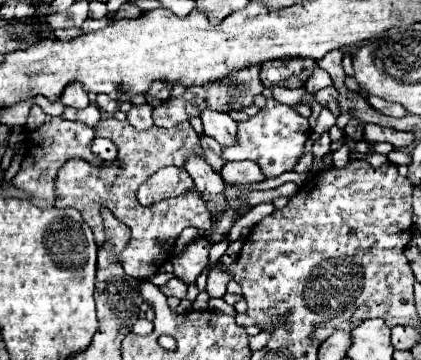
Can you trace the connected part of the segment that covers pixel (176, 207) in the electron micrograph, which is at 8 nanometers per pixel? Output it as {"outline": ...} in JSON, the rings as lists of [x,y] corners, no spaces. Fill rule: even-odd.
{"outline":[[[112,117],[102,119],[96,127],[100,137],[108,137],[118,147],[118,157],[108,163],[104,169],[88,165],[86,161],[66,161],[66,165],[58,171],[56,179],[56,207],[74,207],[78,209],[78,191],[88,191],[88,207],[92,215],[100,215],[100,207],[108,207],[112,215],[132,229],[132,236],[128,247],[120,253],[120,263],[126,275],[134,279],[146,279],[160,271],[160,267],[172,259],[175,243],[181,232],[190,227],[208,227],[208,209],[197,190],[188,191],[182,195],[169,198],[150,207],[142,206],[136,199],[138,187],[154,175],[158,169],[168,165],[184,165],[184,157],[188,153],[200,153],[200,141],[196,131],[190,127],[188,121],[162,129],[152,127],[148,131],[136,131],[130,123],[120,123]]]}

